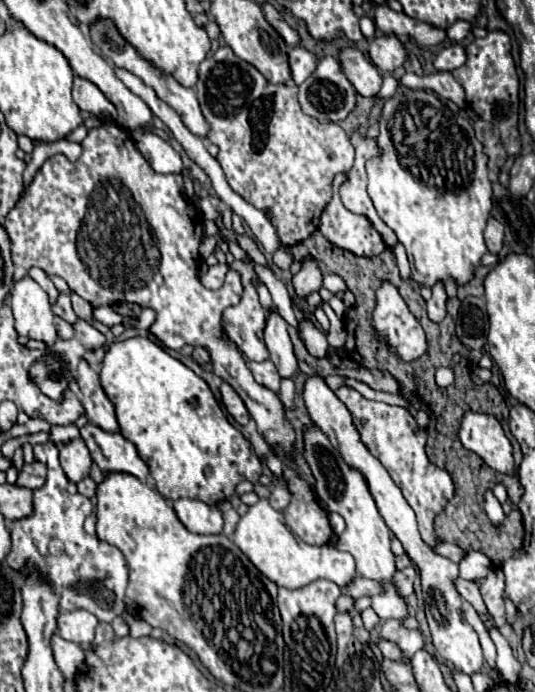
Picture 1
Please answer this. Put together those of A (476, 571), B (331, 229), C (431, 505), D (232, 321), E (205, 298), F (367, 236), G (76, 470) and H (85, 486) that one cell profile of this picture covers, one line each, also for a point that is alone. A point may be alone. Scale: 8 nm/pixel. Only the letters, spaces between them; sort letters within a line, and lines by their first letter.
A
B F
C
D
E
G
H

